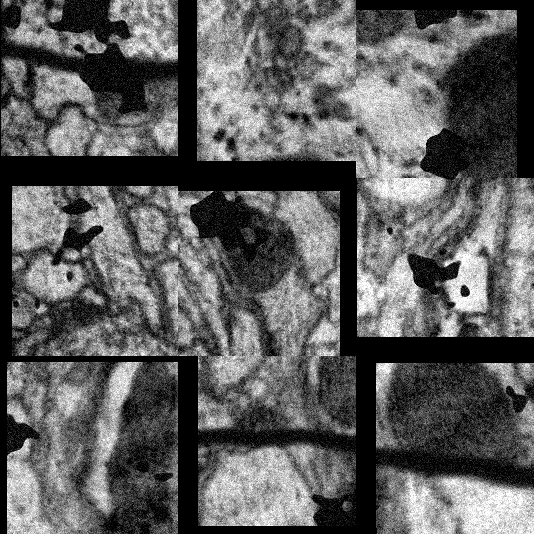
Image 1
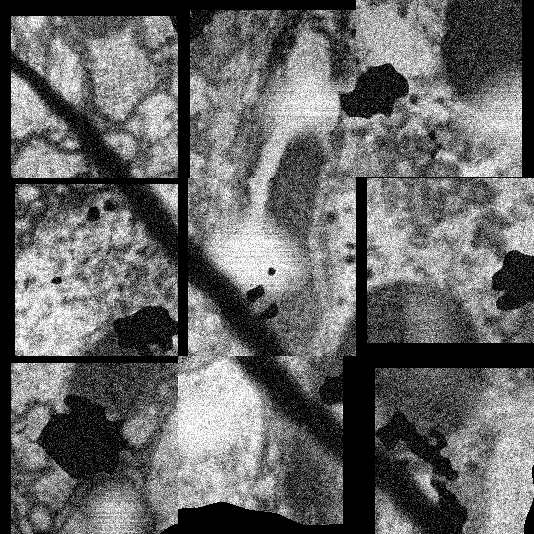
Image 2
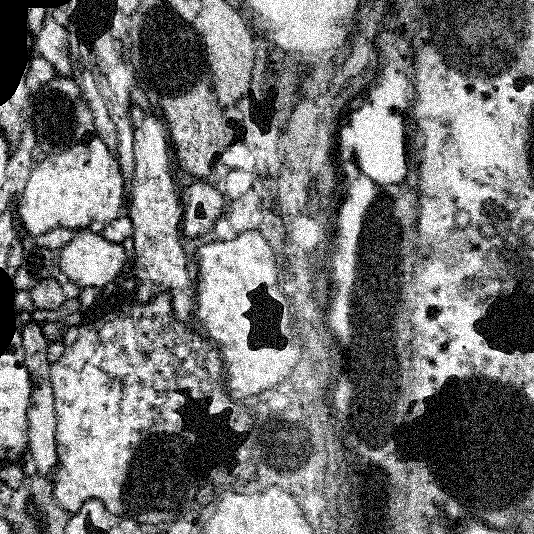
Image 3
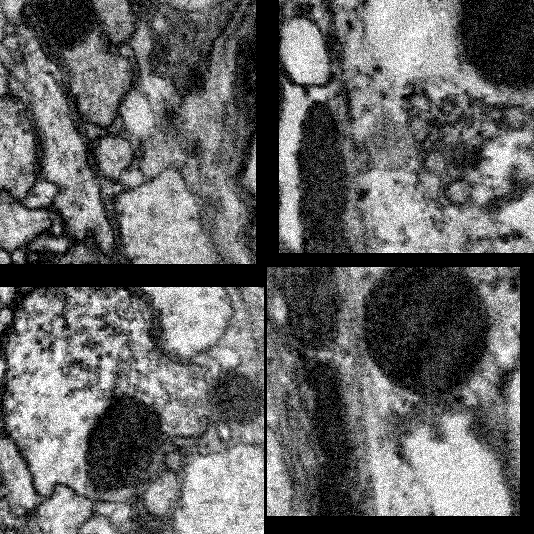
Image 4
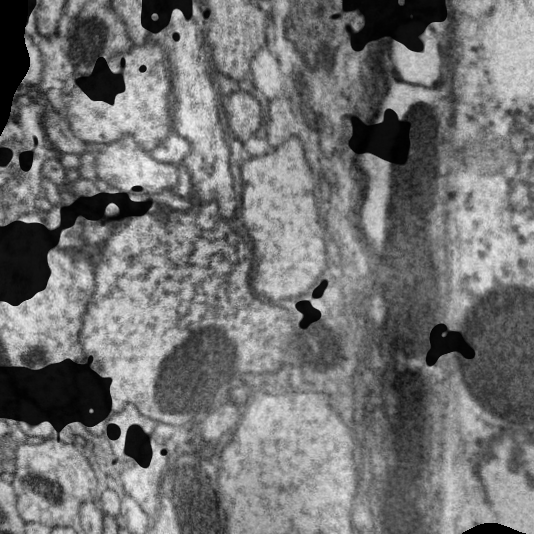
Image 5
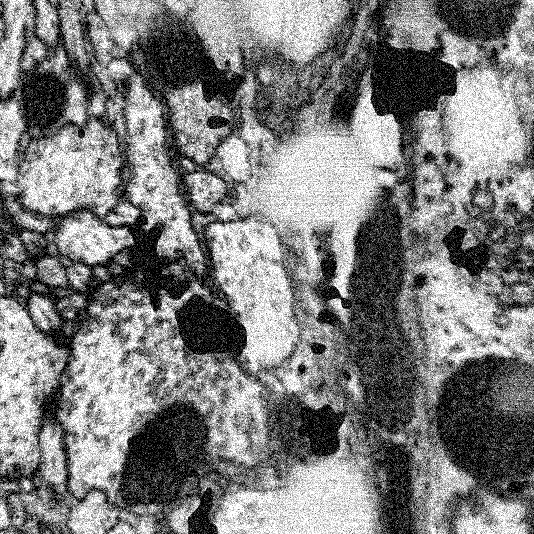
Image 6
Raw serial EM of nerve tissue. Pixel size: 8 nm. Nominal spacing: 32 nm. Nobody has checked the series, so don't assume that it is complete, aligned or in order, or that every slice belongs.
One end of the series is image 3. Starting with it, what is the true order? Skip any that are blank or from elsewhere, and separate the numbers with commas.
3, 1, 2, 6, 4, 5

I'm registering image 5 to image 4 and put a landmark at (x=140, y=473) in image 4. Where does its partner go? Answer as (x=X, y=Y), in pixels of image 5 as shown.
(x=203, y=402)

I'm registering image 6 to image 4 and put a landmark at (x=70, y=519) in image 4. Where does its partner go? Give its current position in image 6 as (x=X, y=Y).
(x=99, y=525)

